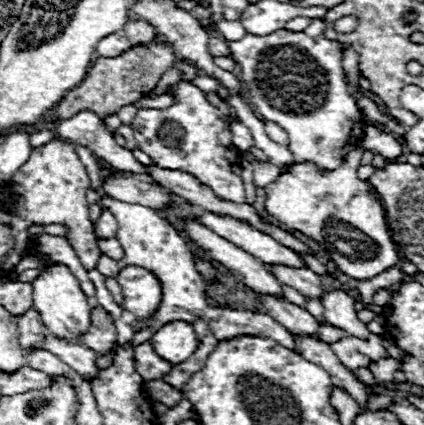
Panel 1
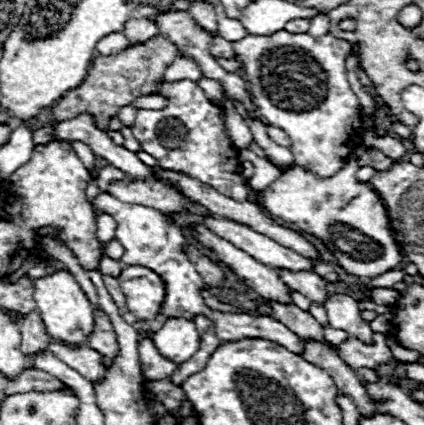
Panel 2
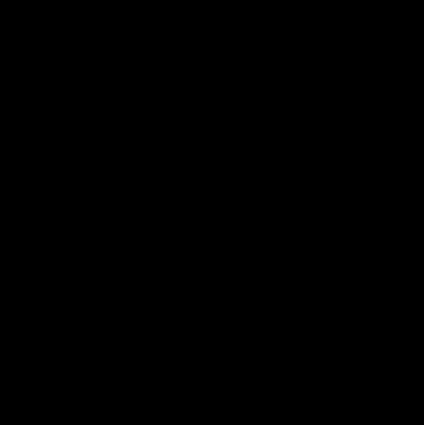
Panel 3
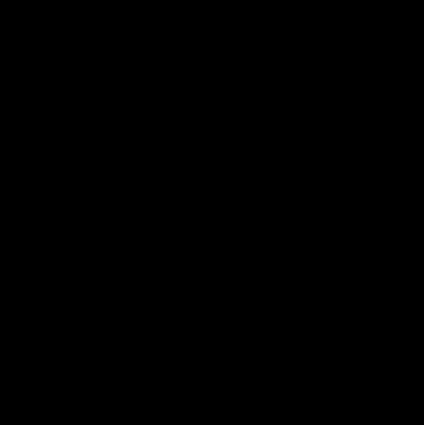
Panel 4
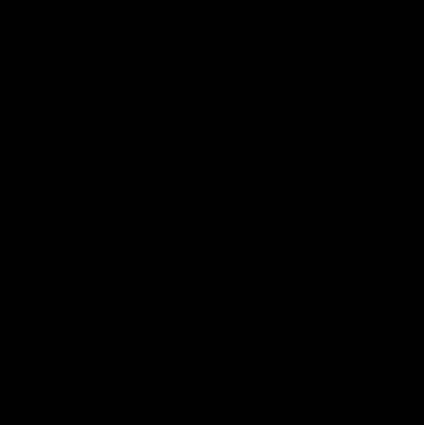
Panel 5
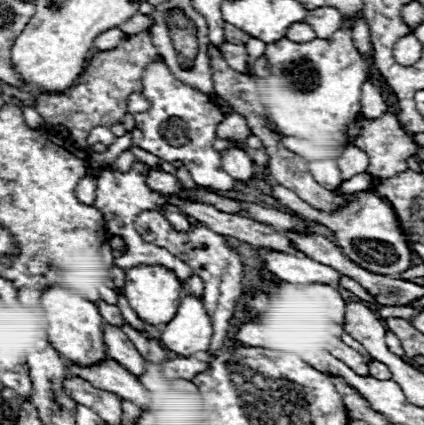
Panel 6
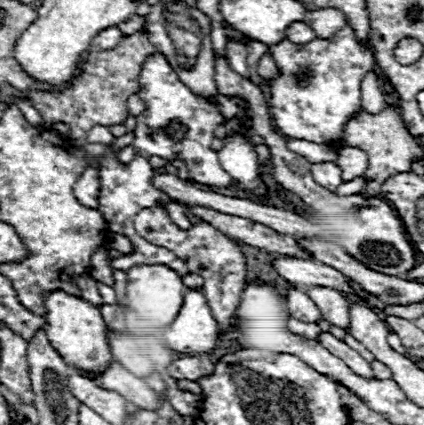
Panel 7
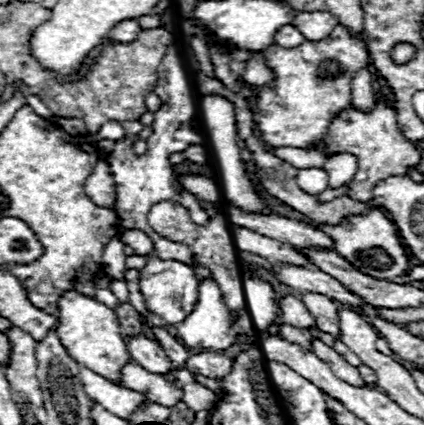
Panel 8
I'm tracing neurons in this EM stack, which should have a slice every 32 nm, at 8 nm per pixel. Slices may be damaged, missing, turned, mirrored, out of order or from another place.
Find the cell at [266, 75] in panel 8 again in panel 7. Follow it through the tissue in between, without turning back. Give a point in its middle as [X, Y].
[267, 69]

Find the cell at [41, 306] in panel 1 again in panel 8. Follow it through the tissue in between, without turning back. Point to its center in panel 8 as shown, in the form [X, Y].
[90, 330]

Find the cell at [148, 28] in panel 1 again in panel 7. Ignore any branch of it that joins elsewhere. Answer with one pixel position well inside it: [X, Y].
[130, 28]

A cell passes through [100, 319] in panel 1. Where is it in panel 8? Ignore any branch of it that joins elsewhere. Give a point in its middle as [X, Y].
[148, 353]

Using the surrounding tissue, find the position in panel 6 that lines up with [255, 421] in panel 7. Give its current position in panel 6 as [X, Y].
[255, 421]

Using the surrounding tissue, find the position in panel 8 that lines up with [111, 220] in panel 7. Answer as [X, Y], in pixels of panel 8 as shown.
[123, 216]

